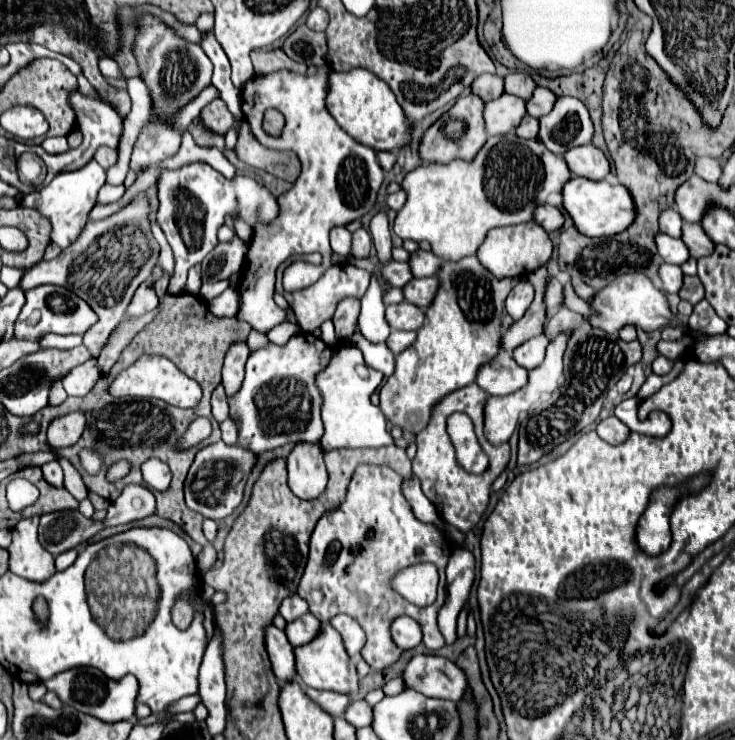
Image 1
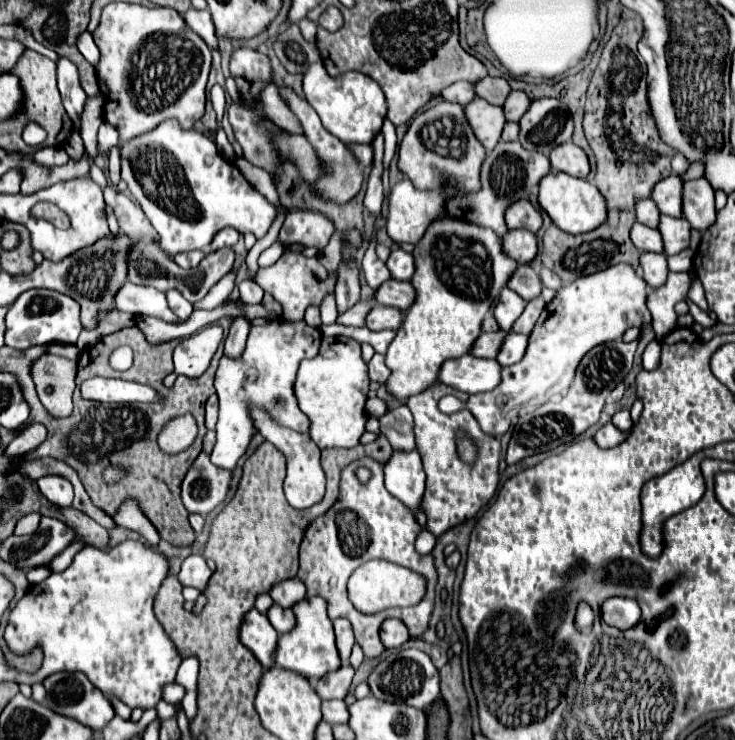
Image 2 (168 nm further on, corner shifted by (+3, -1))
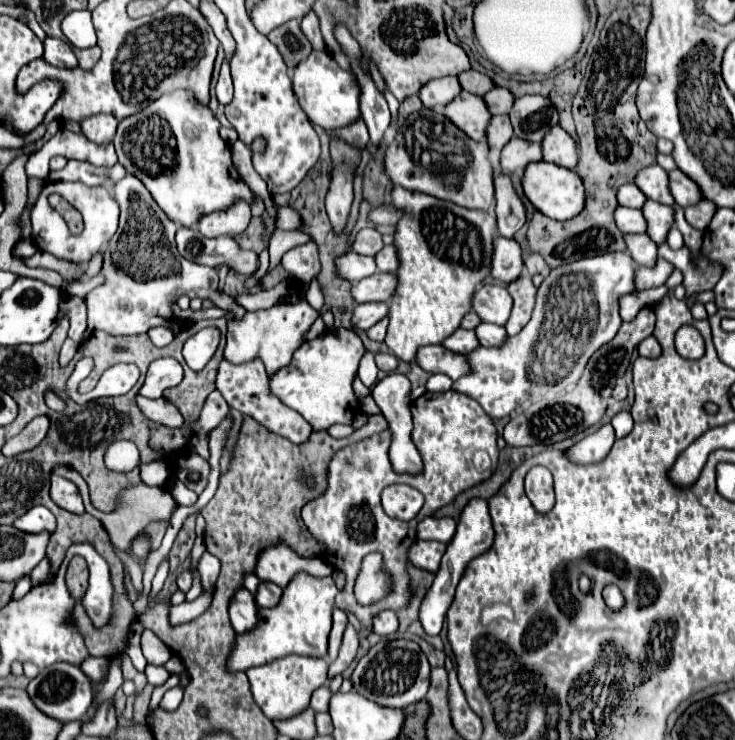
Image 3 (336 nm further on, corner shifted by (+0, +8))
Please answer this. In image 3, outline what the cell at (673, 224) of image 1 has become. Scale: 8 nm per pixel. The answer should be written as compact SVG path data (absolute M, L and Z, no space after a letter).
M622 184L616 192L616 200L618 200L618 204L628 206L628 208L640 208L646 202L644 194L640 194L636 184Z

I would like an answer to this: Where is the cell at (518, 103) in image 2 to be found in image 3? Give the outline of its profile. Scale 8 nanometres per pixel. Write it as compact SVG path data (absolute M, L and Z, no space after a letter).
M492 88L488 94L482 96L482 100L488 106L490 114L496 116L496 114L508 114L512 110L514 96L510 94L508 88Z

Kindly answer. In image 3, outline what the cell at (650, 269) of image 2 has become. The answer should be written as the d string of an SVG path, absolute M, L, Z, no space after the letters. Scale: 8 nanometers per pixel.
M624 234L626 250L640 266L654 266L656 264L656 242L652 242L646 234Z

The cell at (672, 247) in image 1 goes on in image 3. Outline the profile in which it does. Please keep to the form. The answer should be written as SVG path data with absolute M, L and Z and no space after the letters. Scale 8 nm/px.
M618 206L614 210L614 222L624 234L640 234L640 232L644 232L644 216L640 214L640 210Z

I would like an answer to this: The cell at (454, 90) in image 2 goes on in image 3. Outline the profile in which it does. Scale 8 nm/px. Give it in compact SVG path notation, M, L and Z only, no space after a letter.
M444 76L444 78L430 80L426 86L422 86L418 96L422 96L422 104L426 108L440 110L448 102L452 102L452 98L456 98L456 94L460 92L462 90L460 90L460 84L456 82L456 76Z

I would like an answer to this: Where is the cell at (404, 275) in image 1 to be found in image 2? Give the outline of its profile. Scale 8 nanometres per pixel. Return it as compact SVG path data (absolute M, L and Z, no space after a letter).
M374 227L369 249L367 249L365 257L363 257L363 275L365 275L367 283L371 285L371 289L379 289L381 283L385 283L387 279L391 279L389 269L387 269L385 263L375 255L375 246L377 245L376 232L377 229Z

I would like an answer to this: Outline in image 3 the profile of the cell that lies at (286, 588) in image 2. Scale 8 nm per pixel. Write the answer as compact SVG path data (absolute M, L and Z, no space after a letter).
M274 542L274 546L268 544L266 548L260 550L254 574L260 580L274 582L280 588L284 588L292 580L292 576L302 570L318 578L330 576L334 572L332 564L326 562L324 558L320 556L304 558L296 550L292 550L286 542Z

